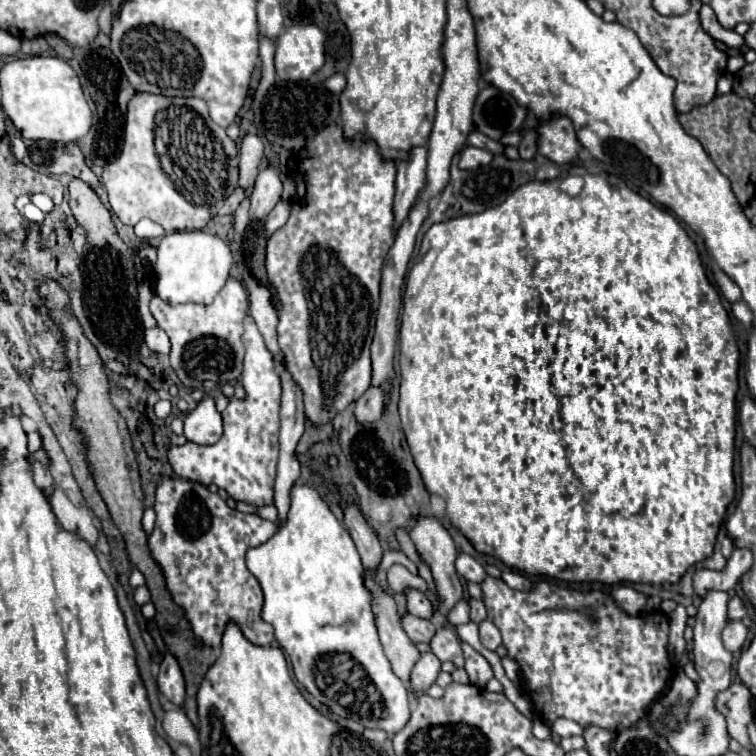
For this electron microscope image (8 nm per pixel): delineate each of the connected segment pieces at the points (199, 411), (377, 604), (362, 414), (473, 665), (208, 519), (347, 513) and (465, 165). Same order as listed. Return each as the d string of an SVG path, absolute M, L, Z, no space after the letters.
M202 398L196 408L184 416L184 436L196 444L214 444L222 436L222 414L216 410L214 398Z
M364 578L366 586L370 588L374 600L372 600L372 610L376 616L376 628L378 628L378 636L380 642L384 646L384 652L390 660L392 672L404 682L408 684L410 678L410 670L416 664L420 652L416 650L416 646L410 642L408 634L402 630L400 622L398 622L398 612L396 612L396 602L392 600L390 594L382 592L372 578Z
M370 386L354 404L354 414L358 418L358 422L370 424L376 422L382 414L384 408L384 400L386 400L386 390L382 386Z
M462 642L462 652L464 652L464 660L466 660L464 670L468 672L470 682L480 686L480 688L484 688L486 682L494 676L492 668L488 666L488 660L480 652L476 652L470 644L466 644L466 642Z
M182 478L160 482L154 510L156 528L148 536L148 548L166 578L174 602L184 610L196 642L218 648L226 626L234 622L252 644L270 646L274 630L260 618L262 590L246 568L246 552L268 542L278 526L258 514L242 514L228 508L204 484Z
M348 504L344 508L344 524L350 530L352 540L356 542L356 548L362 556L362 564L366 570L372 570L378 566L380 558L382 558L382 548L380 542L376 538L376 532L372 530L372 526L364 520L364 516L360 514L360 510L354 504Z
M466 146L466 148L460 152L460 162L458 162L458 166L460 166L462 170L474 170L474 168L478 168L478 166L486 166L490 160L492 160L492 152L480 150L480 148L474 148L474 146Z

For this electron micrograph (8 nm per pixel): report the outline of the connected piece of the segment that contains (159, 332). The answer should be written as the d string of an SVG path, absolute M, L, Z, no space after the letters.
M152 328L144 332L144 342L150 350L158 354L170 354L170 338L162 328Z

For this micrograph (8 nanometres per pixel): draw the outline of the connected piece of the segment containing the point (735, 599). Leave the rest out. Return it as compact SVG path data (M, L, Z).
M738 594L732 596L730 602L728 602L728 618L732 618L732 620L742 620L746 614L748 614L748 610L746 610L744 600L742 600Z

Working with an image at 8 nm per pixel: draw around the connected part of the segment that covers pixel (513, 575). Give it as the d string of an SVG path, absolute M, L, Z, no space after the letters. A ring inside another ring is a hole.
M504 570L502 572L502 580L510 586L510 588L516 588L516 590L530 590L532 582L520 574L520 572L514 572L514 570Z

